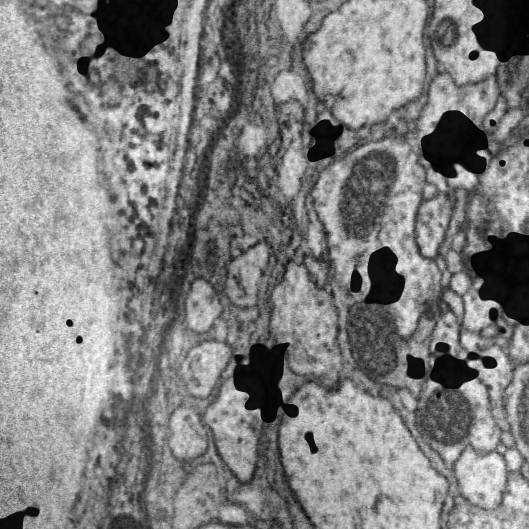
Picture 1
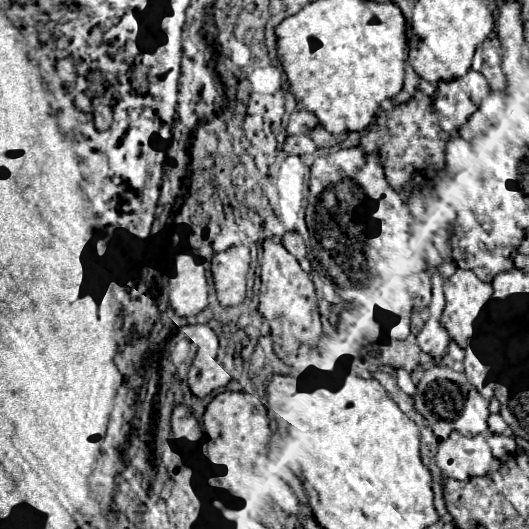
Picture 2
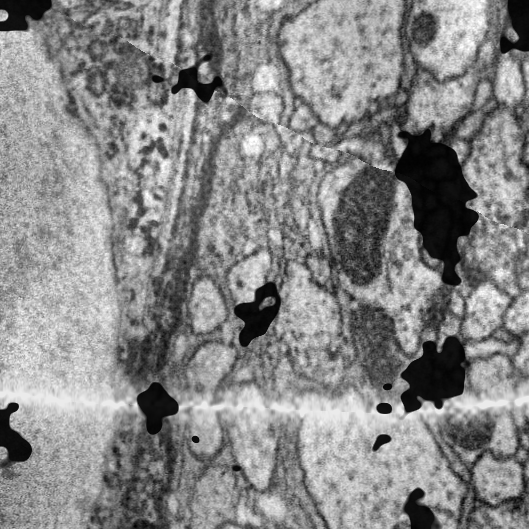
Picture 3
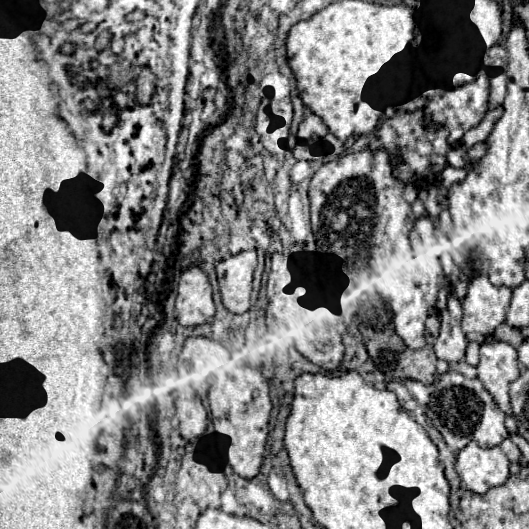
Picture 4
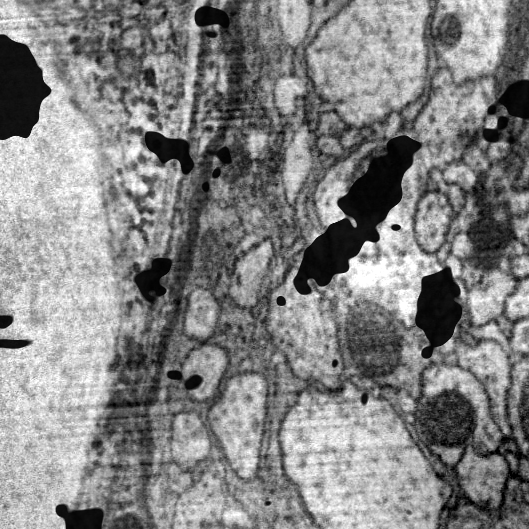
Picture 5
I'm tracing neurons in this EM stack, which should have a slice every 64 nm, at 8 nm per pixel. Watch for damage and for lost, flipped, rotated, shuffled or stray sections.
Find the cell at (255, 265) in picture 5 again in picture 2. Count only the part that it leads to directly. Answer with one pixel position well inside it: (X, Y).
(231, 268)

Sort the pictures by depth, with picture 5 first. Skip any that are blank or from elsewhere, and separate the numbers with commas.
5, 1, 3, 4, 2

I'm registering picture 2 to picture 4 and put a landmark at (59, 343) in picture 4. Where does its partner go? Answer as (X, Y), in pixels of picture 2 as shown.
(74, 353)

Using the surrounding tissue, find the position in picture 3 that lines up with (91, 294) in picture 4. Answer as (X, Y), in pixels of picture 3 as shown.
(104, 295)

